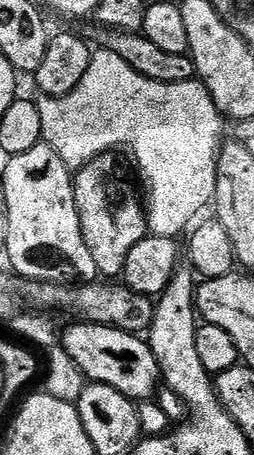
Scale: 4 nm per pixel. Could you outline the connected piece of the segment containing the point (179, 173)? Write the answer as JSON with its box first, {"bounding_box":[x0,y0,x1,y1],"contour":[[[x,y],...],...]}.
{"bounding_box":[36,49,225,239],"contour":[[[96,49],[92,52],[92,60],[90,61],[90,69],[86,69],[86,73],[82,76],[82,81],[78,81],[78,89],[74,89],[70,93],[66,93],[62,97],[53,99],[44,97],[36,103],[38,113],[42,117],[42,133],[44,134],[43,142],[47,143],[50,149],[54,149],[54,153],[58,153],[58,157],[62,157],[62,161],[66,161],[68,170],[75,173],[88,164],[91,159],[105,153],[115,152],[115,147],[129,147],[132,155],[136,158],[136,163],[140,166],[140,171],[144,174],[144,183],[148,186],[148,199],[146,195],[146,214],[148,216],[148,230],[151,234],[158,237],[166,237],[167,239],[176,239],[183,236],[185,232],[193,226],[196,214],[203,209],[204,206],[211,204],[216,197],[216,157],[222,146],[222,138],[220,134],[224,131],[225,116],[220,114],[216,108],[216,102],[212,100],[211,90],[203,82],[191,81],[185,83],[163,83],[162,81],[150,80],[143,76],[142,73],[135,72],[130,65],[118,57],[114,52],[103,49]]]}

